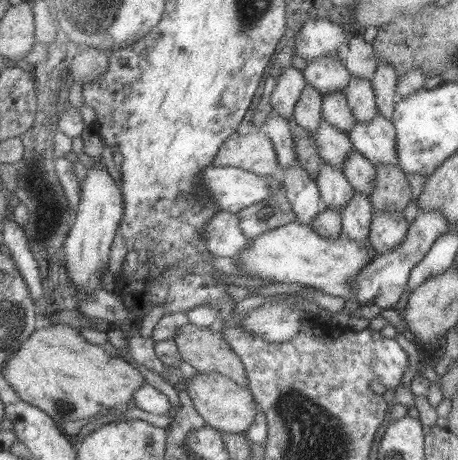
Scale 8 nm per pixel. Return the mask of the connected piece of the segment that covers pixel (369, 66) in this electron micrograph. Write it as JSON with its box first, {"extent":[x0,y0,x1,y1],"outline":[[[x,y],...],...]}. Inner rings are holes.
{"extent":[342,31,379,79],"outline":[[[362,31],[351,35],[342,59],[351,75],[365,79],[373,78],[379,64],[373,44],[365,42]]]}

